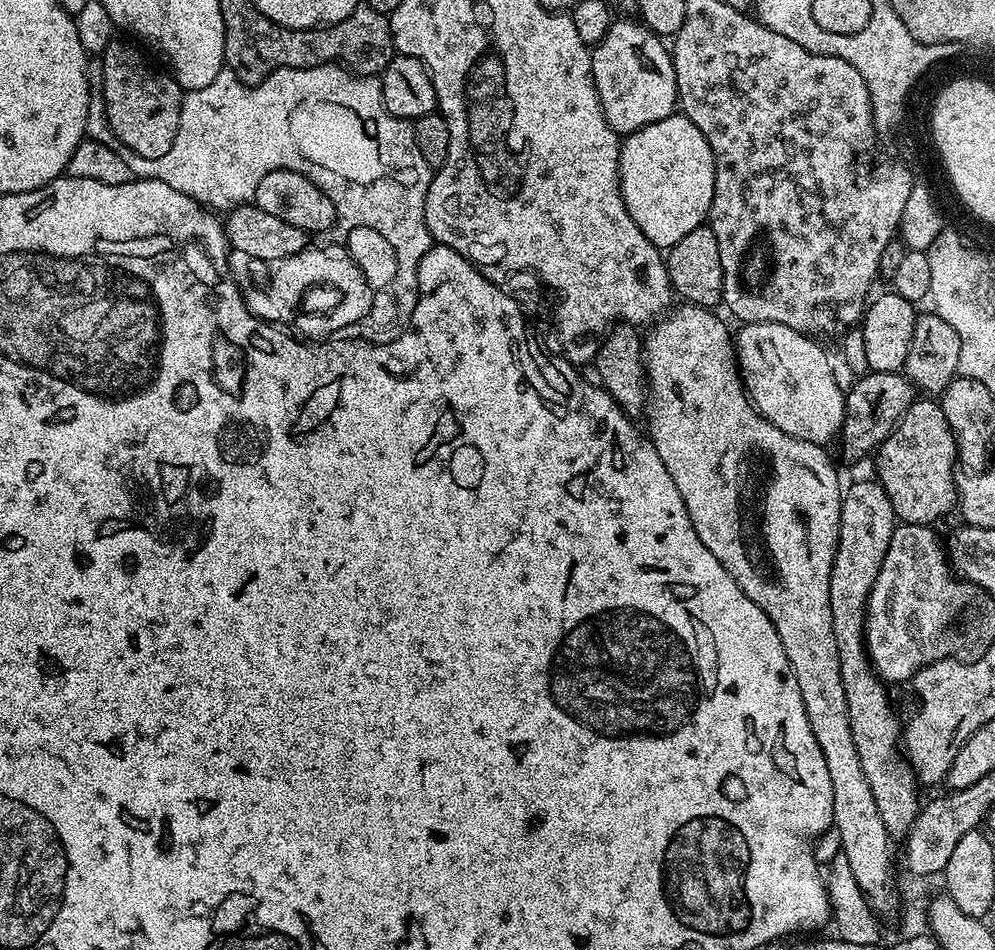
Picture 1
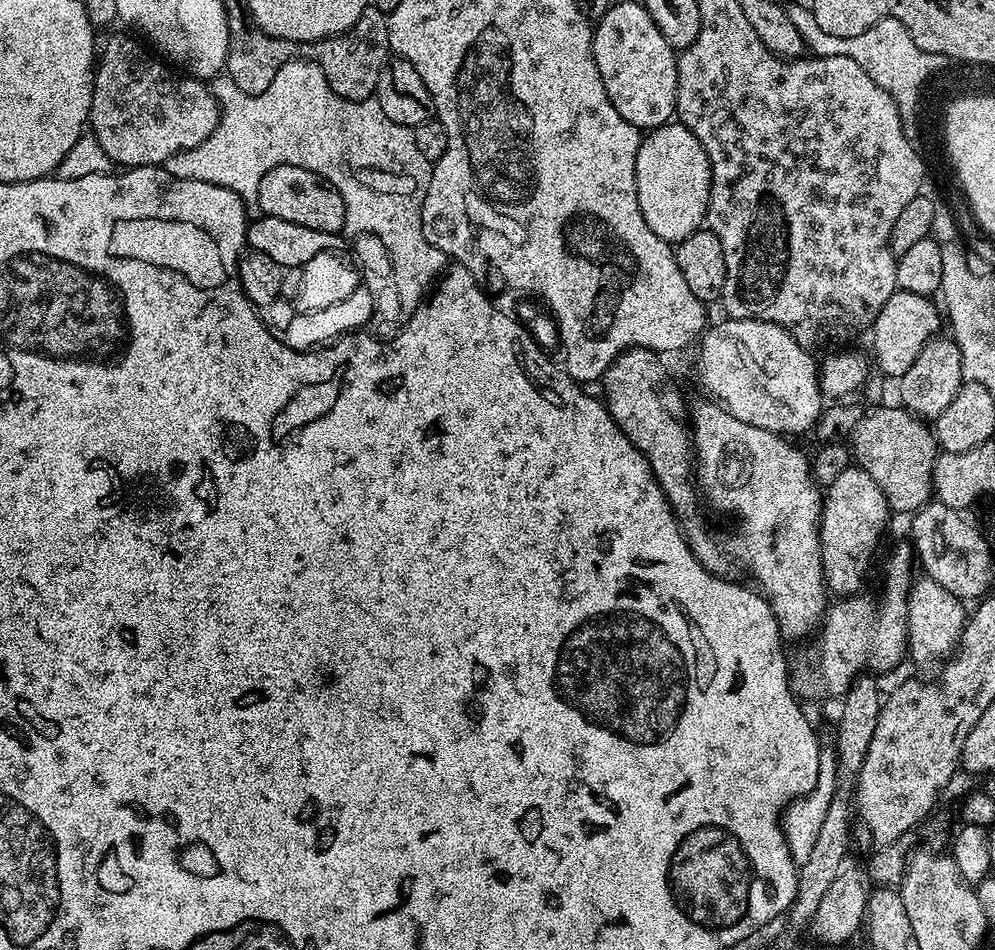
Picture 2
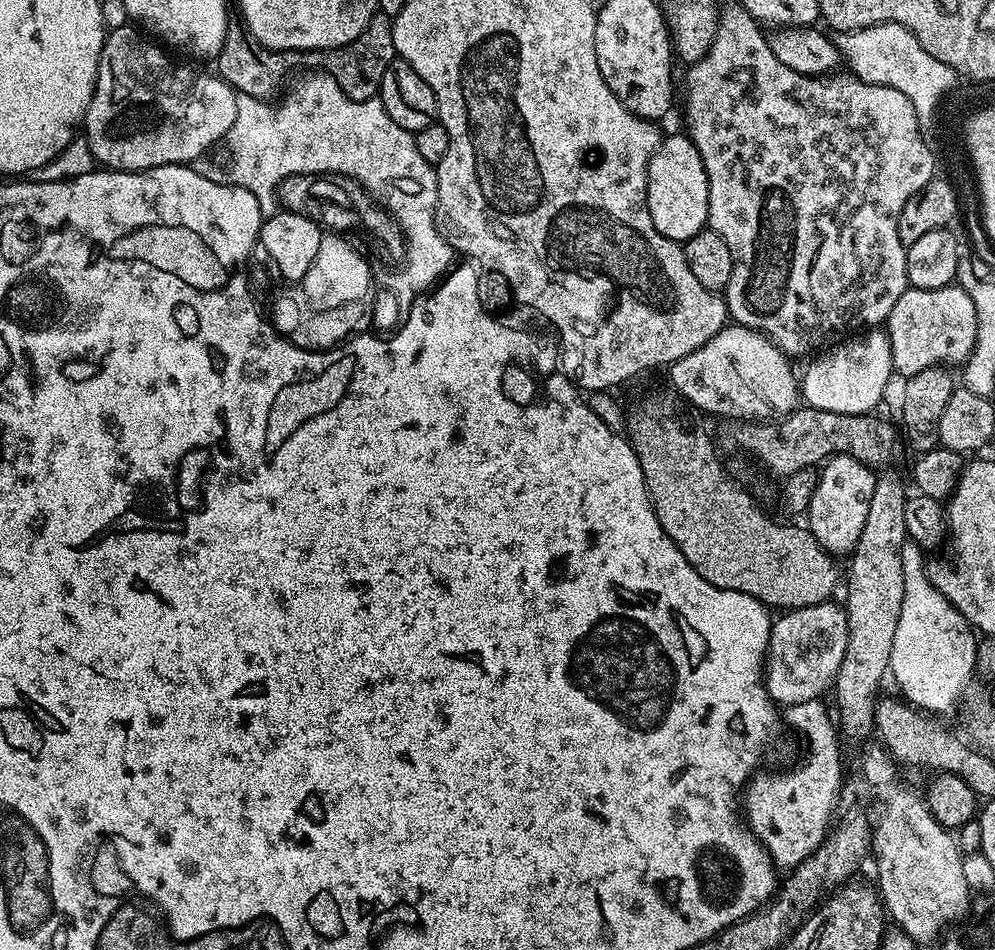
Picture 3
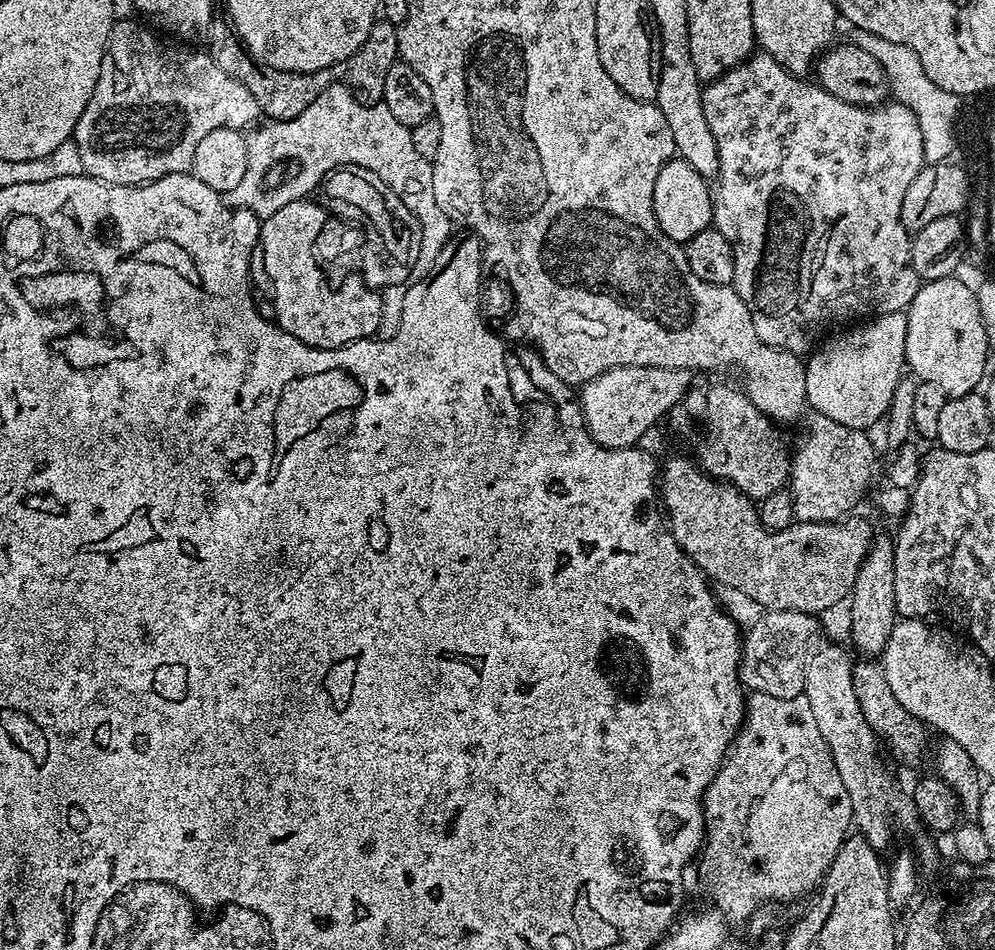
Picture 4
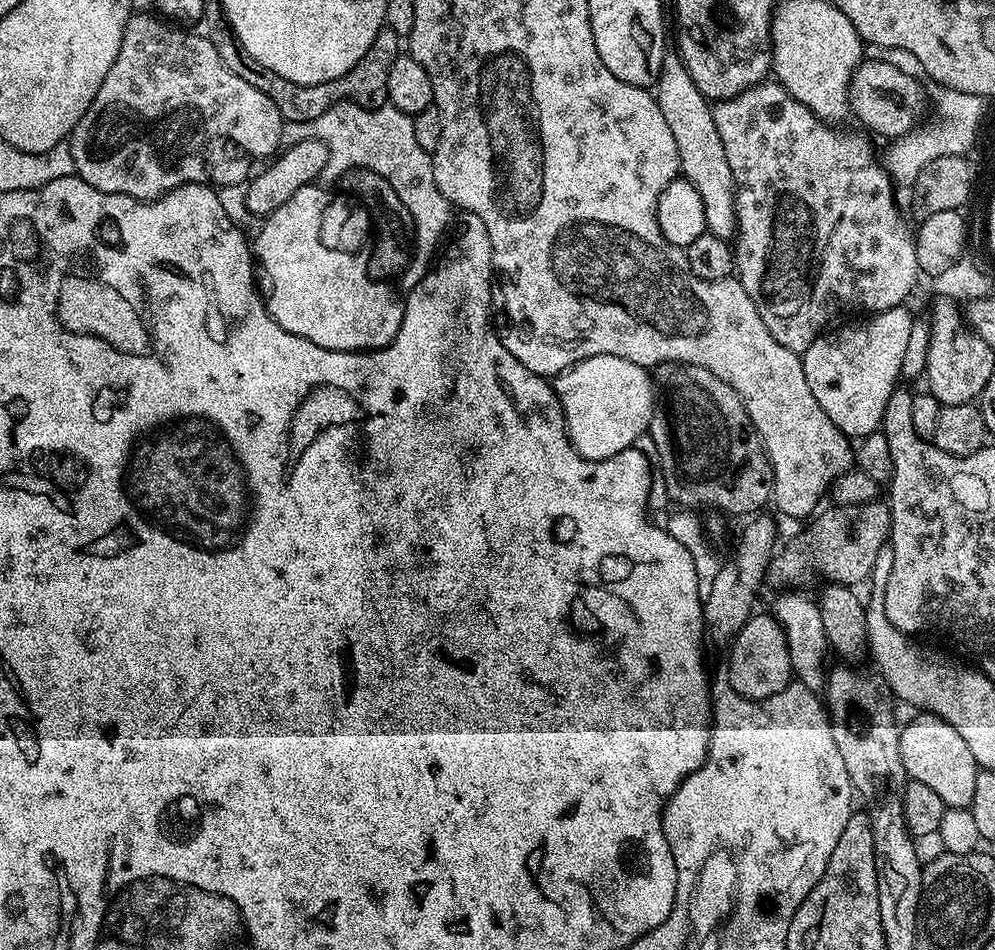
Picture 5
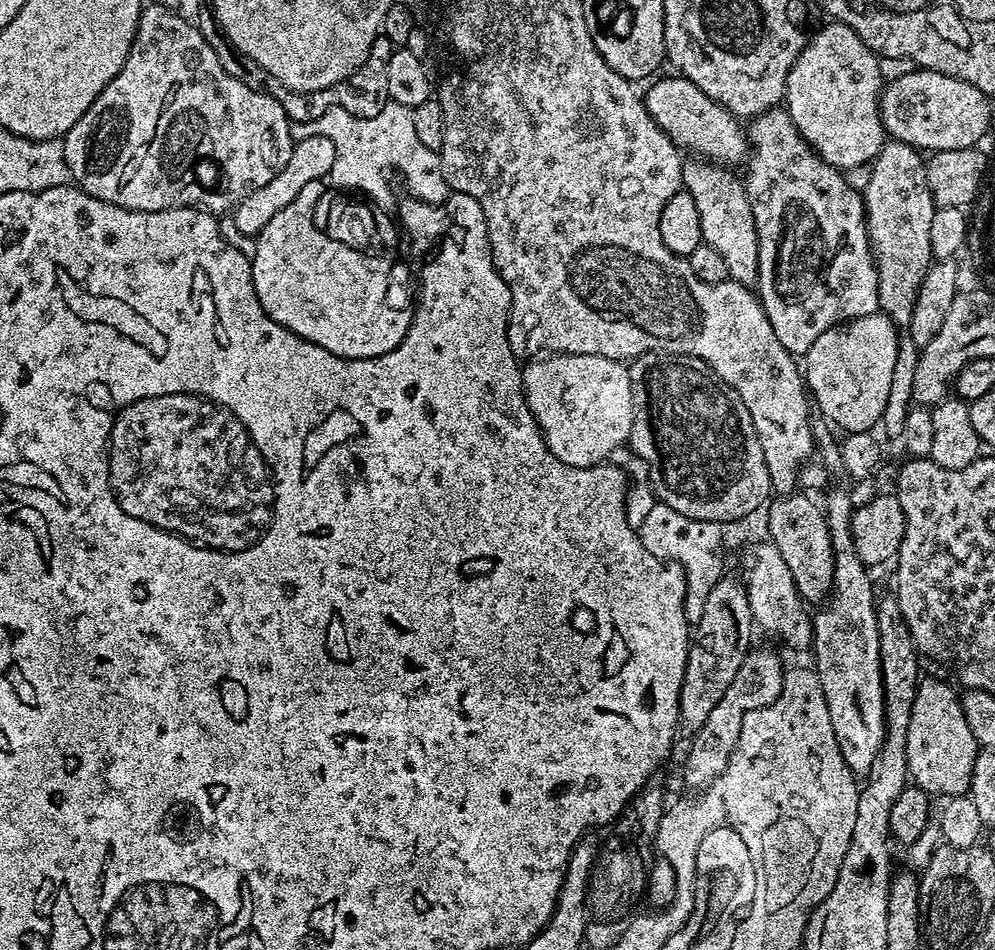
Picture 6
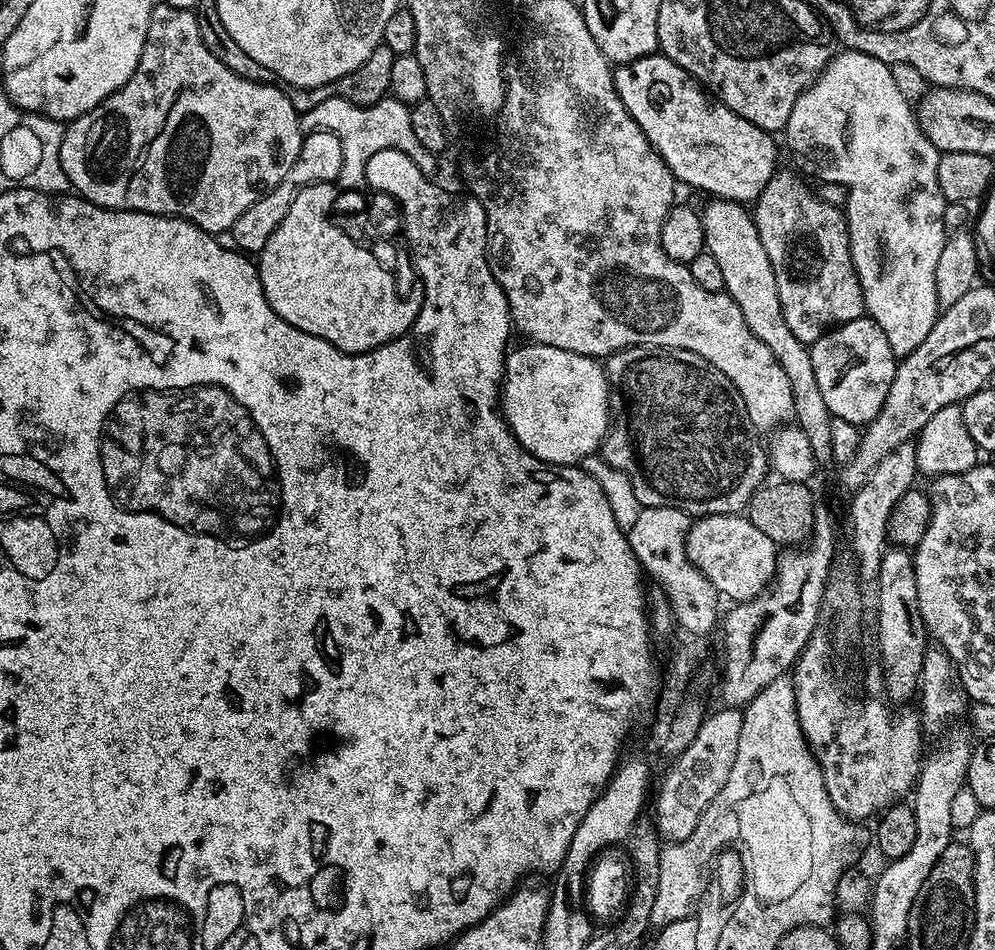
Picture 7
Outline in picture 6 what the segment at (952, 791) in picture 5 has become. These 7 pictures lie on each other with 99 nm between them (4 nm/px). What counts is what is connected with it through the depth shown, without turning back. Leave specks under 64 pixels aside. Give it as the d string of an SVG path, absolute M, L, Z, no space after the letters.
M921 679L916 685L914 710L910 710L910 726L906 730L906 762L911 783L932 798L965 795L972 787L977 751L961 693L956 693L944 680Z

